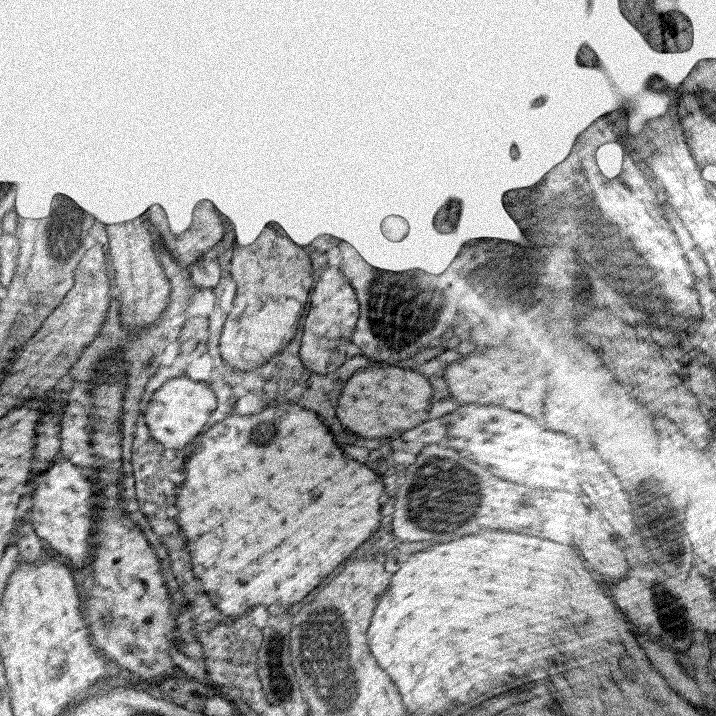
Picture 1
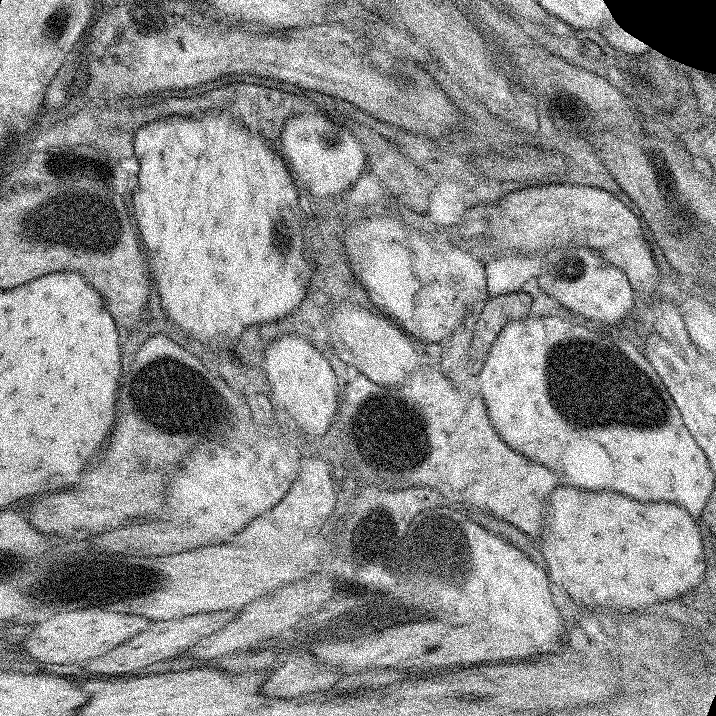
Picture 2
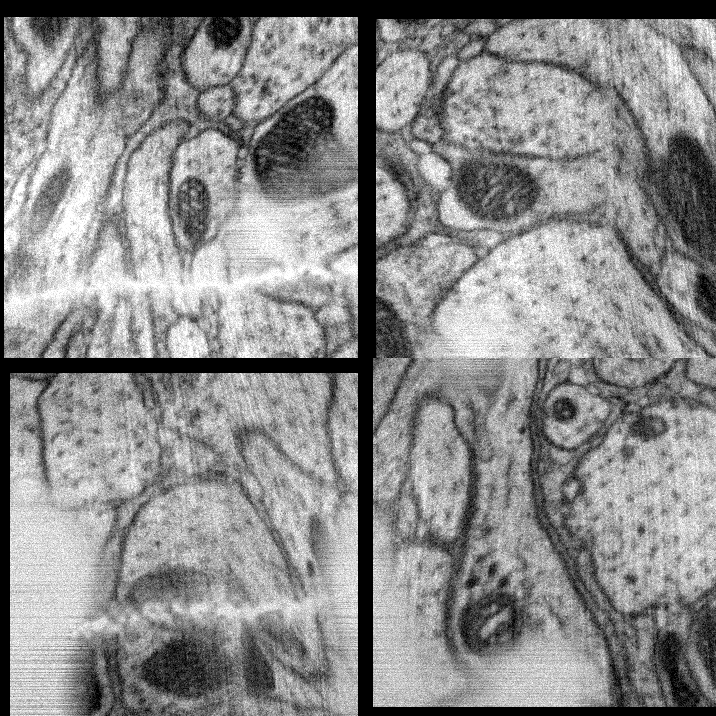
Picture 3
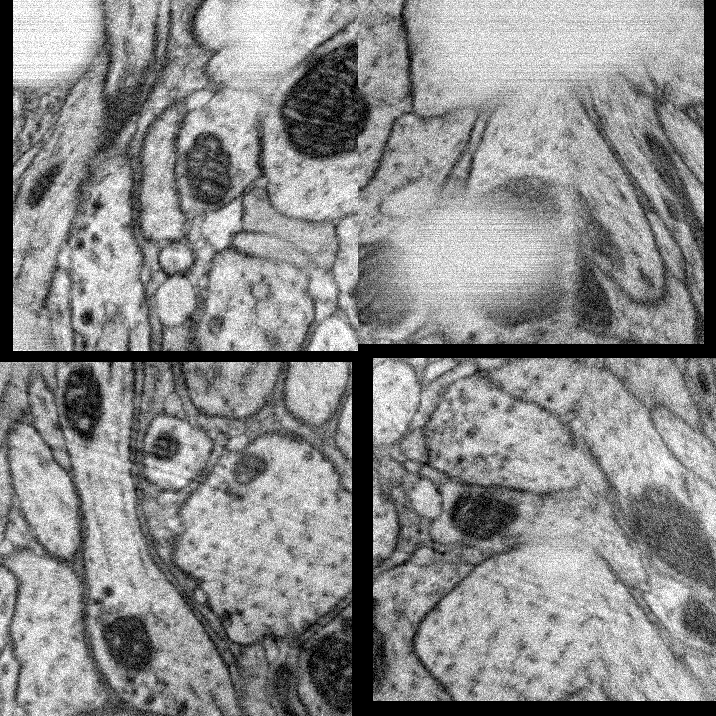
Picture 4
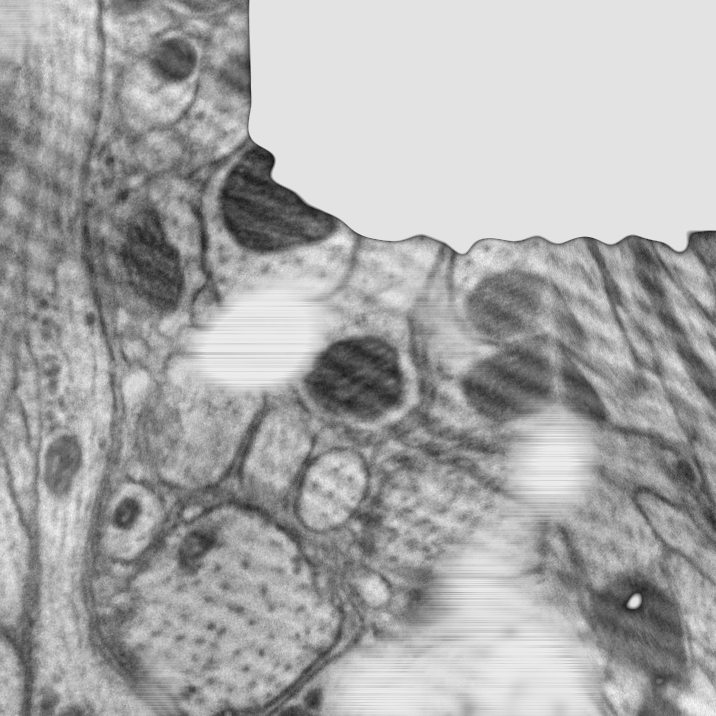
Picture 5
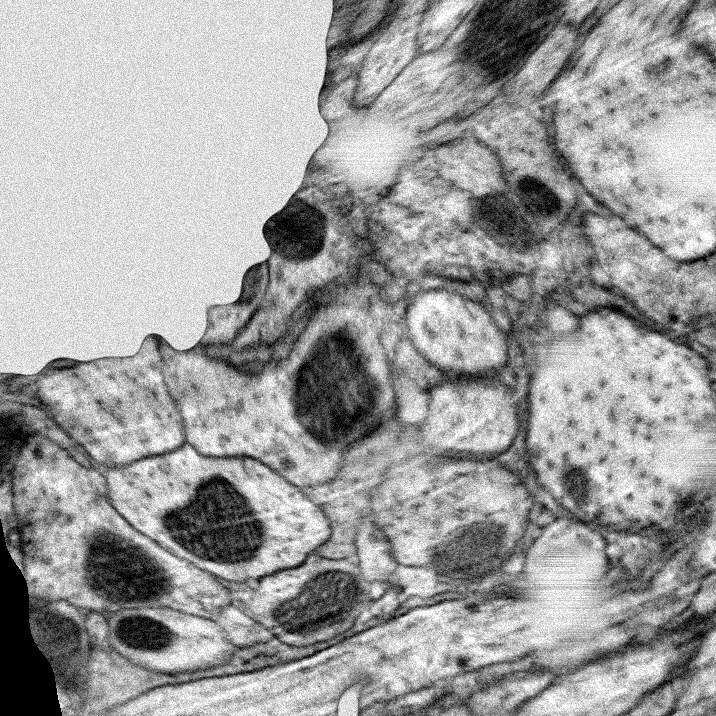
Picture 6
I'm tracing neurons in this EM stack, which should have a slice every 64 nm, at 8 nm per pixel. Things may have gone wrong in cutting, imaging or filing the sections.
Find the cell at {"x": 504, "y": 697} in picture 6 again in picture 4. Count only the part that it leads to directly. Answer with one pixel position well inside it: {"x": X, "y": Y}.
{"x": 43, "y": 401}

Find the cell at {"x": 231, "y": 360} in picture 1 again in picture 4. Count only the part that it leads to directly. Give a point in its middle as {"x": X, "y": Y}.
{"x": 255, "y": 307}

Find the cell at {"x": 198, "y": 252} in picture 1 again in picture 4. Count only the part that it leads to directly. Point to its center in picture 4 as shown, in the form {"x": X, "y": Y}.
{"x": 161, "y": 219}

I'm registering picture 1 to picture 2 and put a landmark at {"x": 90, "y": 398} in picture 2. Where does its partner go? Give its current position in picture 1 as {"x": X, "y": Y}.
{"x": 476, "y": 554}

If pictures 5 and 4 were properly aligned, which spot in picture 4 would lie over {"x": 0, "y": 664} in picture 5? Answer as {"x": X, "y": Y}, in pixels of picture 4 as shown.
{"x": 53, "y": 577}

